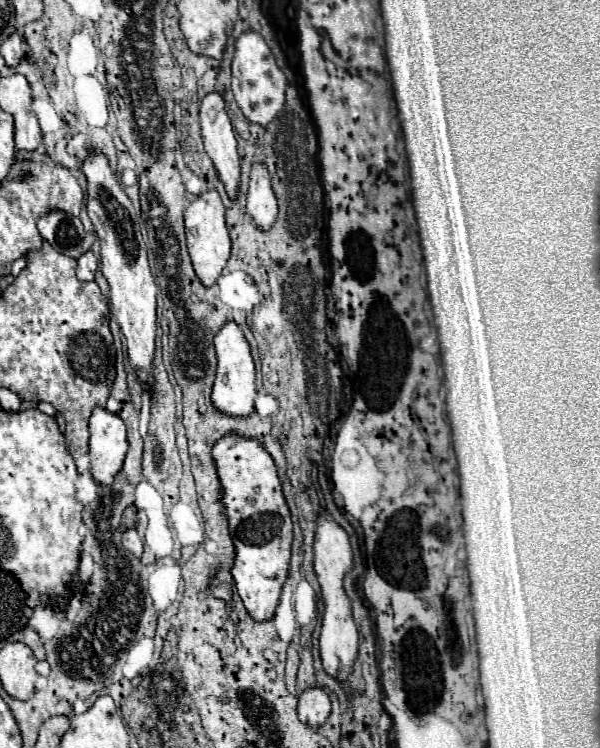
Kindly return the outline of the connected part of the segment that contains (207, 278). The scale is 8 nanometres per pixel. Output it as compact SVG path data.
M207 191L195 197L191 205L185 209L185 235L187 235L187 249L191 255L193 269L199 281L205 287L211 287L221 275L221 269L225 267L229 253L231 253L231 239L229 239L229 231L225 225L225 207L217 191Z

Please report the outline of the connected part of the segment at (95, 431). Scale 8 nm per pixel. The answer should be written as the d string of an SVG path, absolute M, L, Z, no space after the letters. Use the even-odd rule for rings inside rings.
M97 407L89 417L89 433L91 475L97 483L111 485L129 449L125 423L115 413Z

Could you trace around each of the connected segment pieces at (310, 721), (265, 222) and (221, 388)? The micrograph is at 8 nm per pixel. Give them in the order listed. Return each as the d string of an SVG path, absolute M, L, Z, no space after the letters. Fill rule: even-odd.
M311 687L299 697L299 709L297 709L299 721L307 723L309 727L315 727L315 731L327 721L329 713L331 713L331 703L323 689Z
M253 165L249 193L247 193L247 215L253 225L261 231L269 231L277 217L277 199L271 191L269 171L265 165Z
M229 321L221 327L221 331L215 335L215 351L217 351L217 375L213 383L211 403L219 413L231 415L231 417L247 417L253 413L253 401L255 401L255 365L251 357L249 343L245 341L241 329Z

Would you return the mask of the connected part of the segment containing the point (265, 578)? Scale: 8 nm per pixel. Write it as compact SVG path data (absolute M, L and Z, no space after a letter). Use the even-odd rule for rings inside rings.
M227 435L223 437L211 451L211 457L215 459L215 469L219 475L221 483L221 503L225 507L225 517L229 523L229 533L235 545L235 563L231 567L231 577L235 581L237 593L247 607L247 613L255 621L267 621L273 619L283 583L287 581L287 571L289 571L289 557L291 557L291 513L285 503L283 491L281 491L281 481L277 477L277 467L265 449L253 441L253 439L241 439L237 435Z

